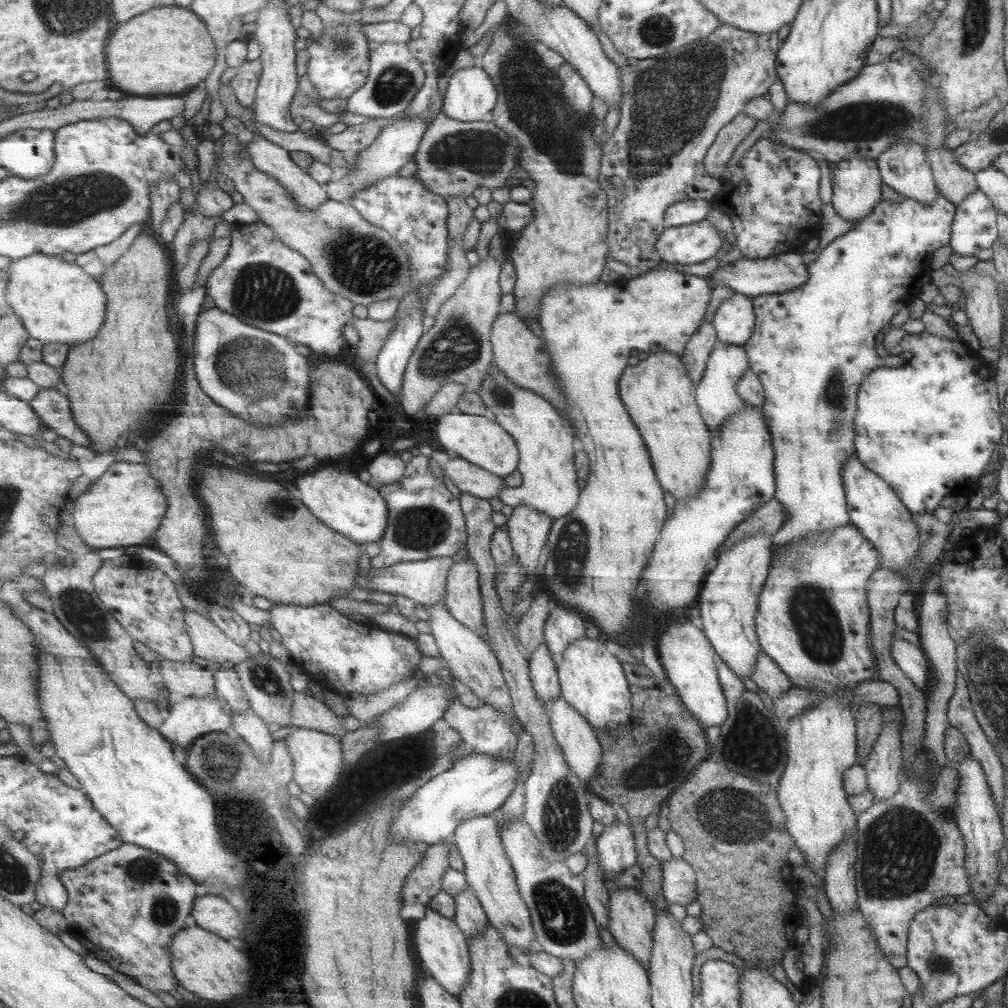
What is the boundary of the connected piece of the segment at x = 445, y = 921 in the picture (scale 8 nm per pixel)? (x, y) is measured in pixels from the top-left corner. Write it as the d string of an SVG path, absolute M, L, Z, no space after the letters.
M427 906L426 916L418 922L415 940L428 973L435 976L451 994L462 996L473 973L471 939L458 922L439 910Z

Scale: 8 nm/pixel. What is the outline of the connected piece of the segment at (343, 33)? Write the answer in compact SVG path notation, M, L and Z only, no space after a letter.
M354 21L338 27L326 28L322 39L308 39L307 47L310 53L310 63L307 76L325 99L350 99L362 89L372 76L372 42L364 33L366 23Z

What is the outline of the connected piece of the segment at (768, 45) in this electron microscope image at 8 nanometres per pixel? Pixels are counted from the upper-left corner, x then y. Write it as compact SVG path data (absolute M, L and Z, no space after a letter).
M722 23L706 38L674 53L639 60L620 54L601 31L600 25L592 26L591 29L603 44L608 58L623 72L620 120L604 145L599 182L609 198L608 257L627 264L633 270L628 275L630 279L657 268L661 256L655 244L666 227L665 210L668 206L688 199L711 202L721 192L723 181L706 174L706 153L716 140L718 131L742 113L750 100L765 96L769 92L768 88L776 82L776 60L781 42L778 32L764 36L746 35L731 24Z

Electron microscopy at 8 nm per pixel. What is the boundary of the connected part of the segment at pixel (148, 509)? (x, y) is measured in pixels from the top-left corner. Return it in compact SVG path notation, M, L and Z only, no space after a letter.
M118 462L110 466L107 472L77 499L74 511L75 528L89 546L96 549L145 546L146 540L152 538L163 527L170 511L170 499L162 481L153 475L148 463Z

